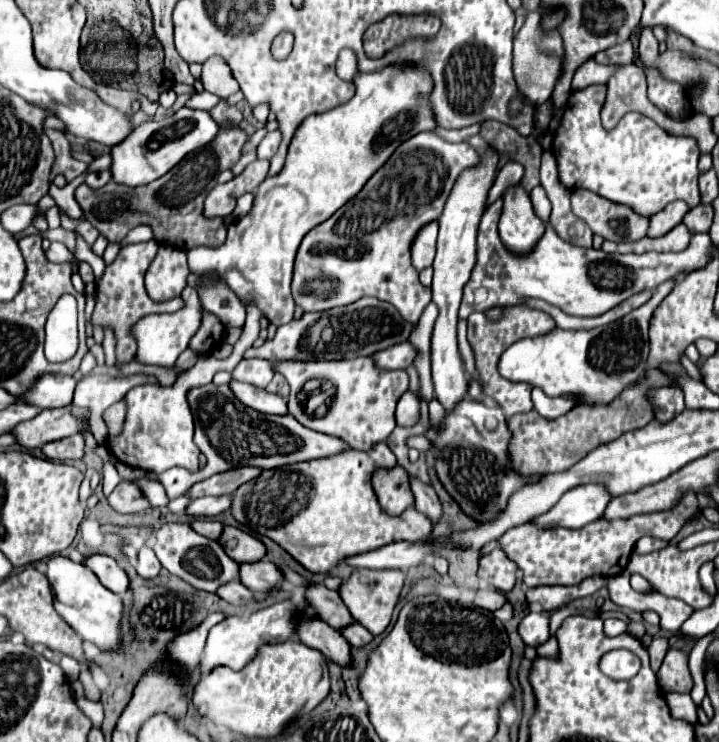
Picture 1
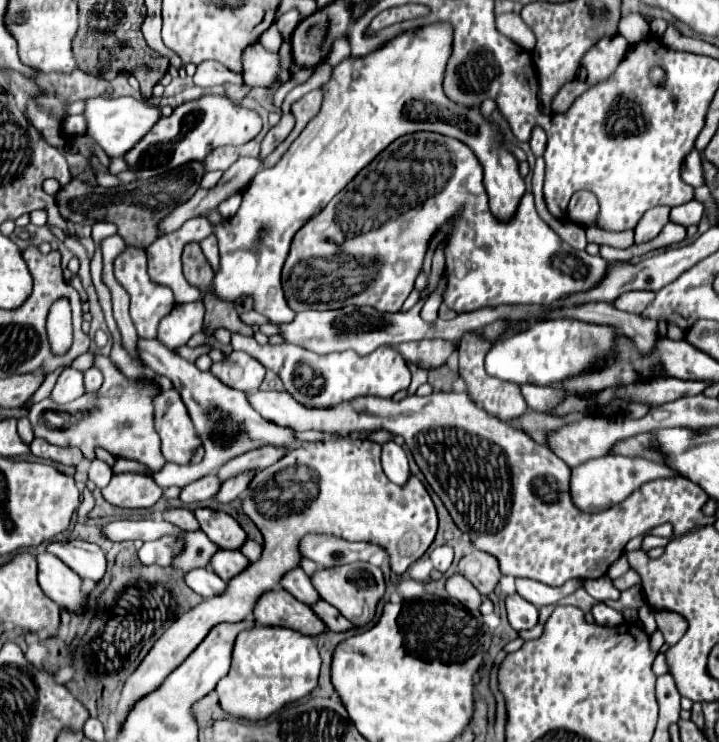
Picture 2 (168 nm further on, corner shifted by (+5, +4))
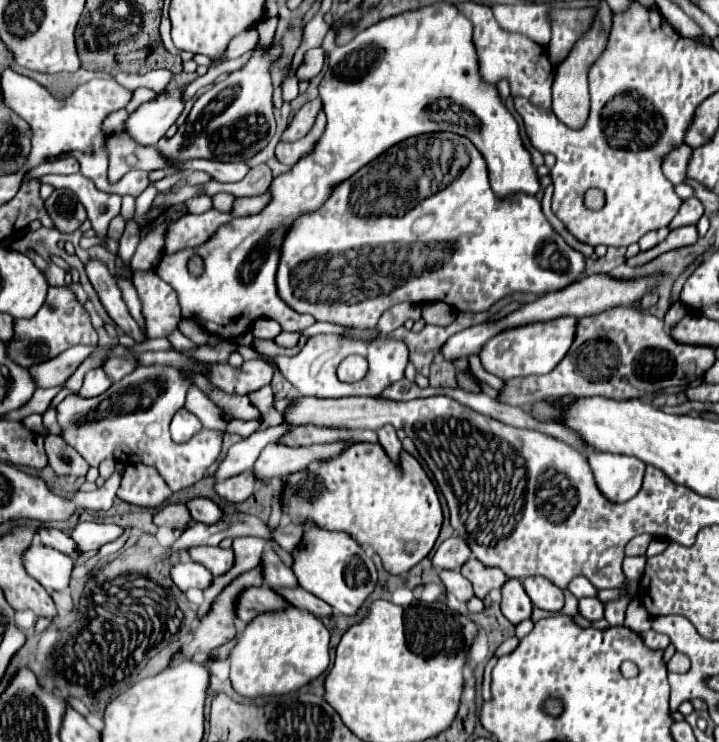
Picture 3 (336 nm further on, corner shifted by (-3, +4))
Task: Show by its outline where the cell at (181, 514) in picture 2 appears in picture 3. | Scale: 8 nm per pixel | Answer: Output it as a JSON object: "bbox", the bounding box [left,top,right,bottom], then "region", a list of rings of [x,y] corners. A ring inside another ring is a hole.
{"bbox":[153,503,193,529],"region":[[[183,503],[161,507],[161,509],[155,513],[153,521],[155,521],[155,525],[159,525],[159,527],[165,525],[165,527],[169,527],[169,529],[187,529],[187,527],[193,523],[191,513],[189,513],[187,505],[183,505]]]}

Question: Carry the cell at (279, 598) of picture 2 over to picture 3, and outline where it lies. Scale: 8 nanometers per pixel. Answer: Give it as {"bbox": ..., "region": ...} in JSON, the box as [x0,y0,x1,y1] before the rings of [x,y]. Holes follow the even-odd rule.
{"bbox":[237,585,291,623],"region":[[[265,585],[263,587],[249,587],[239,595],[237,615],[243,623],[249,623],[261,613],[281,611],[281,609],[289,609],[289,607],[291,605],[285,601],[285,597],[275,593],[271,587],[265,587]]]}

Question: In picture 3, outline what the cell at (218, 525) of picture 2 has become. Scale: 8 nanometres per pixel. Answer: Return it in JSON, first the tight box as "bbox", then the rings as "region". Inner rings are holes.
{"bbox":[187,497,223,525],"region":[[[203,497],[191,499],[187,503],[187,507],[189,507],[191,517],[195,521],[201,521],[201,523],[207,523],[207,525],[215,525],[215,523],[219,523],[223,519],[221,507],[217,503],[213,503],[211,499],[203,499]]]}

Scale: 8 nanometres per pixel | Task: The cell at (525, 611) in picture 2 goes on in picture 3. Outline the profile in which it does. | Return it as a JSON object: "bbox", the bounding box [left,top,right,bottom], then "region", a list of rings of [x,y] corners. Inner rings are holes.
{"bbox":[501,579,533,625],"region":[[[509,579],[503,585],[503,599],[501,599],[501,611],[503,615],[513,623],[519,625],[521,621],[531,619],[533,613],[533,603],[529,595],[525,593],[523,585],[519,579]]]}

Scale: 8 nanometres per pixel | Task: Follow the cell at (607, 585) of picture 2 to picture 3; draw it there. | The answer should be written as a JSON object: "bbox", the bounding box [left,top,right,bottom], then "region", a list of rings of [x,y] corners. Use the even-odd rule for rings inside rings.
{"bbox":[569,577,597,599],"region":[[[575,577],[575,581],[571,581],[571,585],[569,585],[569,591],[577,599],[581,599],[581,597],[597,597],[597,589],[585,577]]]}

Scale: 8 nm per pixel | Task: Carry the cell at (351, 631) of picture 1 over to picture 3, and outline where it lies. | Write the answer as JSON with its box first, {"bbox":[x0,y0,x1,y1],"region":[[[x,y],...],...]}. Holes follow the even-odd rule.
{"bbox":[279,587,333,619],"region":[[[297,587],[297,589],[279,589],[279,593],[281,593],[291,605],[299,607],[301,611],[309,611],[309,613],[313,613],[313,615],[319,617],[319,619],[333,615],[331,605],[327,605],[323,599],[307,593],[307,591],[301,589],[301,587]]]}

